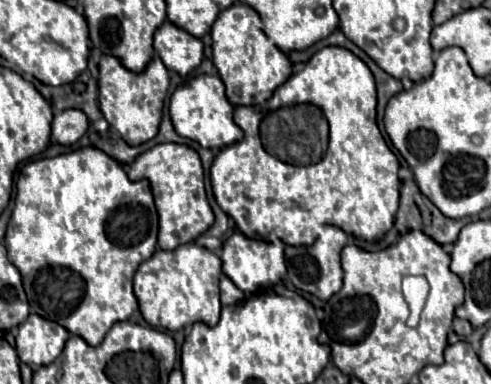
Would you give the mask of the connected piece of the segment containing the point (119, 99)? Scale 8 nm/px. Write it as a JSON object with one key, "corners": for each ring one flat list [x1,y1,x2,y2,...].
{"corners":[[103,54,99,60,99,74,99,108,109,126,115,128,131,146,151,140,159,130,163,100,169,88,169,72,161,58,153,56,145,70,131,72,123,66,121,58]]}

